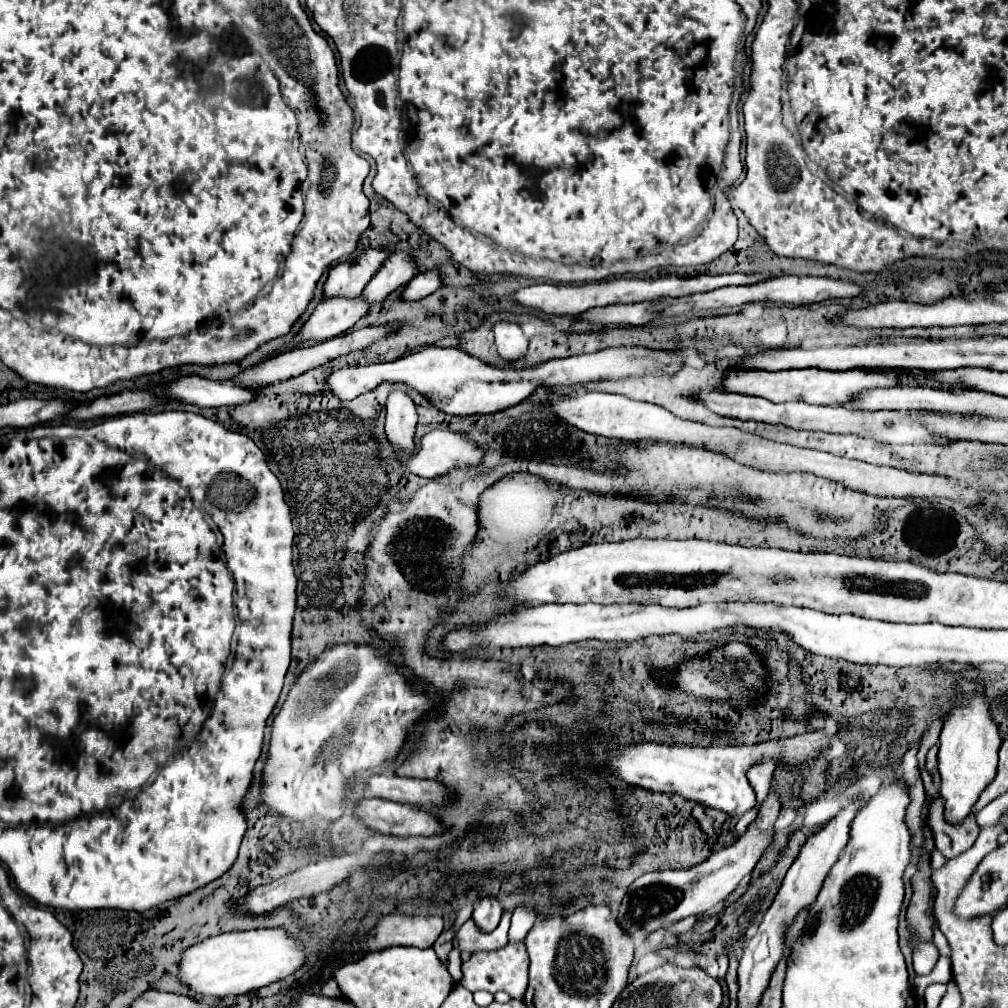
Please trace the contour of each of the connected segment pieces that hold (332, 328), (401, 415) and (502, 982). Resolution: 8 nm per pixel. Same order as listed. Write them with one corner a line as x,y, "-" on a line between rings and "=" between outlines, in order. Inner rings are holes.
334,297
334,299
326,299
320,301
314,309
314,313
310,315
310,319
302,325
302,329
296,333
296,337
284,345
282,349
274,351
268,355
276,357
278,353
296,349
300,343
304,341
326,341
338,335
344,335
348,329
352,329
356,325
356,321
360,321
366,313
368,313
370,305
366,305
360,297
354,299
344,299
344,297
=
394,391
386,401
386,435
390,445
402,453
414,453
416,431
416,407
406,393
=
508,943
506,947
498,949
498,951
490,951
490,953
474,953
464,965
462,965
462,987
466,987
468,991
488,991
488,993
498,993
498,991
506,991
510,997
514,999
522,999
526,985
528,985
528,953
524,943

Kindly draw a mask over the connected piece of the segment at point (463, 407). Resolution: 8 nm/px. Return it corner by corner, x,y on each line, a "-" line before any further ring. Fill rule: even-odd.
426,347
422,351
400,357
392,363
378,363
366,367
342,367
336,369
328,377
330,393
334,393
340,401
350,401
362,393
376,389
382,381
404,383
426,397
434,407
442,413
456,417
472,417
472,415
492,415
506,407
518,405
526,397
534,393
540,385
558,387
558,385
576,385
598,379
626,379
632,375
676,375
684,365
684,357
676,351
668,349
648,349
648,347
610,347
604,351
596,351
590,355
574,355
566,359
552,359
544,365
530,369
498,369
494,365
486,365
480,359
464,353
462,349
442,349
442,347

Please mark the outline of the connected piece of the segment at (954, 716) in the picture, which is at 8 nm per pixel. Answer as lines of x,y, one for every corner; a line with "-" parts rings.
962,679
958,691
964,695
964,699
946,717
938,751
938,773
942,777
940,795
944,799
944,817
952,825
962,823
974,811
974,805
982,789
986,789
986,785
990,785
990,779
994,779
998,767
998,749
1002,743
998,735
998,725
990,717
988,701
982,689
974,681

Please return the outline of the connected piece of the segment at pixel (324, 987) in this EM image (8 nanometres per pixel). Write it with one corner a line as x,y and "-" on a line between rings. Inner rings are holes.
330,979
326,982
321,983
320,988
322,991
322,995
330,998
342,999
341,990
339,989
334,979

